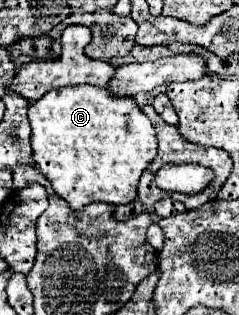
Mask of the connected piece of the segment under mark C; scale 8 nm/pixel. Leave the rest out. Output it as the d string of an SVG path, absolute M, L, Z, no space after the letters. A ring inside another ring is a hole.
M68 86L46 92L28 108L32 126L32 152L38 170L50 180L54 192L62 196L70 208L78 210L90 202L128 204L136 198L138 178L156 154L156 134L148 116L138 108L134 98L118 98L108 90L94 86Z

